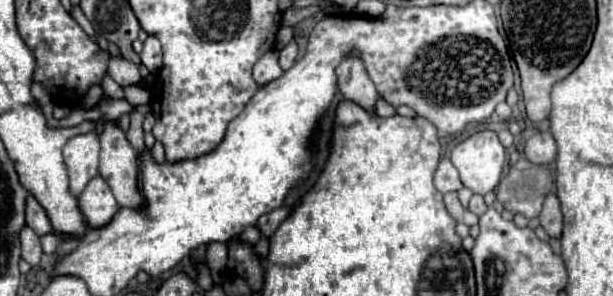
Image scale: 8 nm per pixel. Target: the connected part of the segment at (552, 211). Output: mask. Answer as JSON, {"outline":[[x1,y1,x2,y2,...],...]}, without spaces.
{"outline":[[548,194,544,200,544,208,540,214,540,226,552,236,562,236,562,212,560,212,560,200,556,194]]}

